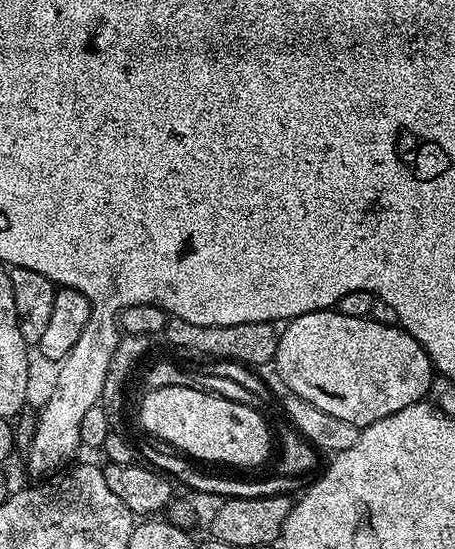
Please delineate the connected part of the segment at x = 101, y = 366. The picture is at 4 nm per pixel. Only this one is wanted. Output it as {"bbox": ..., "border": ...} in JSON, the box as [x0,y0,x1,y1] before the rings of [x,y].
{"bbox":[25,294,123,480],"border":[[[95,294],[85,297],[91,306],[91,318],[87,320],[86,328],[82,329],[82,336],[75,342],[74,349],[58,365],[55,386],[41,412],[38,411],[34,438],[25,456],[28,470],[37,480],[56,475],[76,461],[75,456],[83,446],[83,415],[100,403],[111,360],[123,335],[118,320],[122,305],[98,302]]]}

